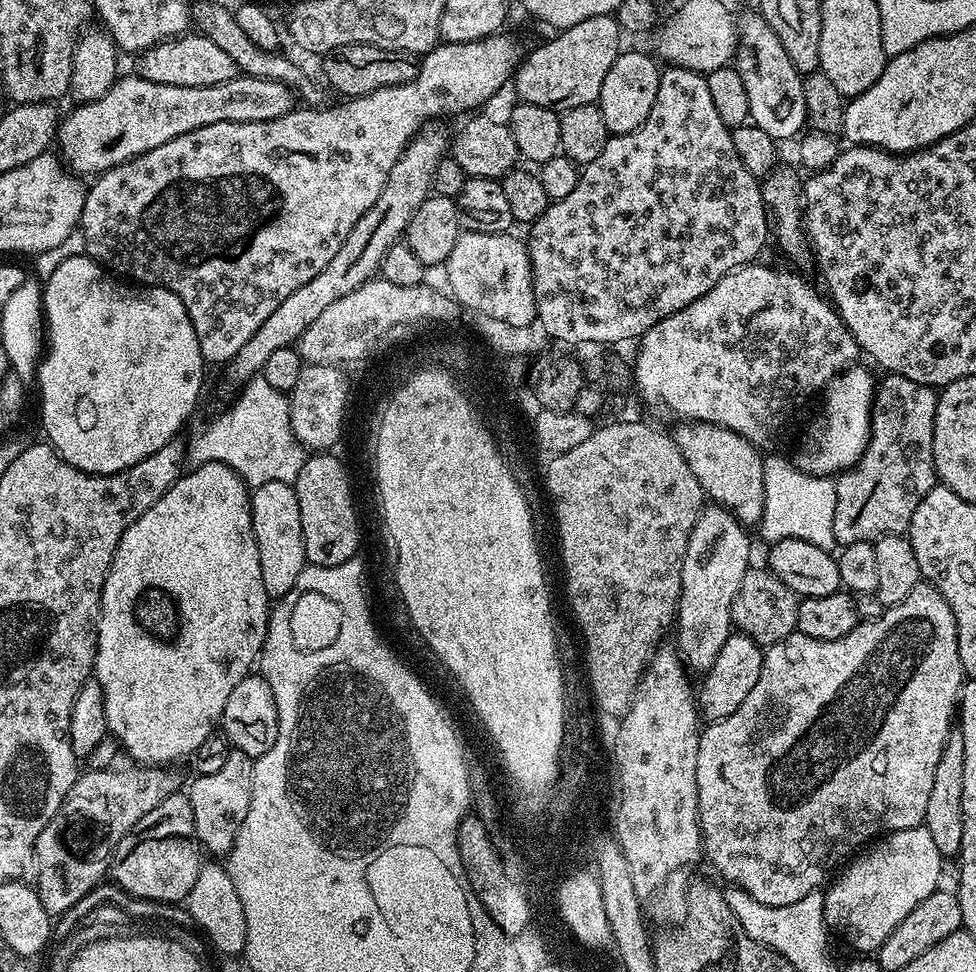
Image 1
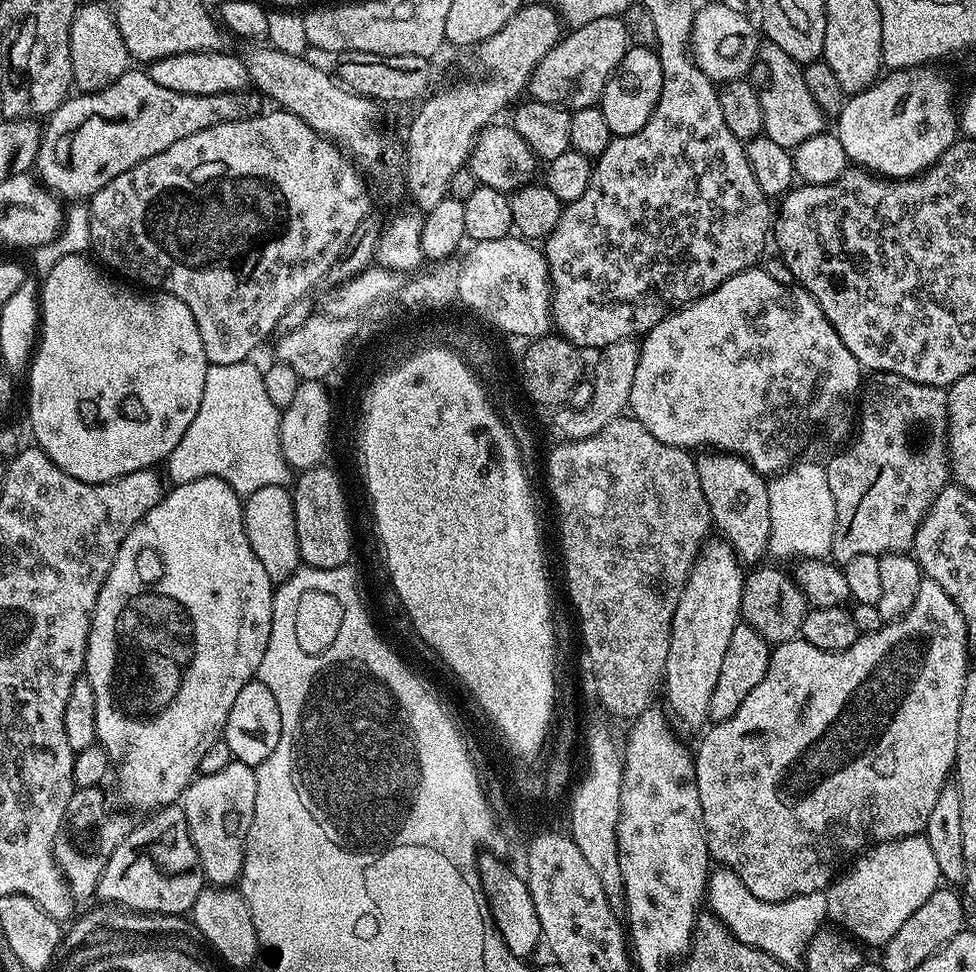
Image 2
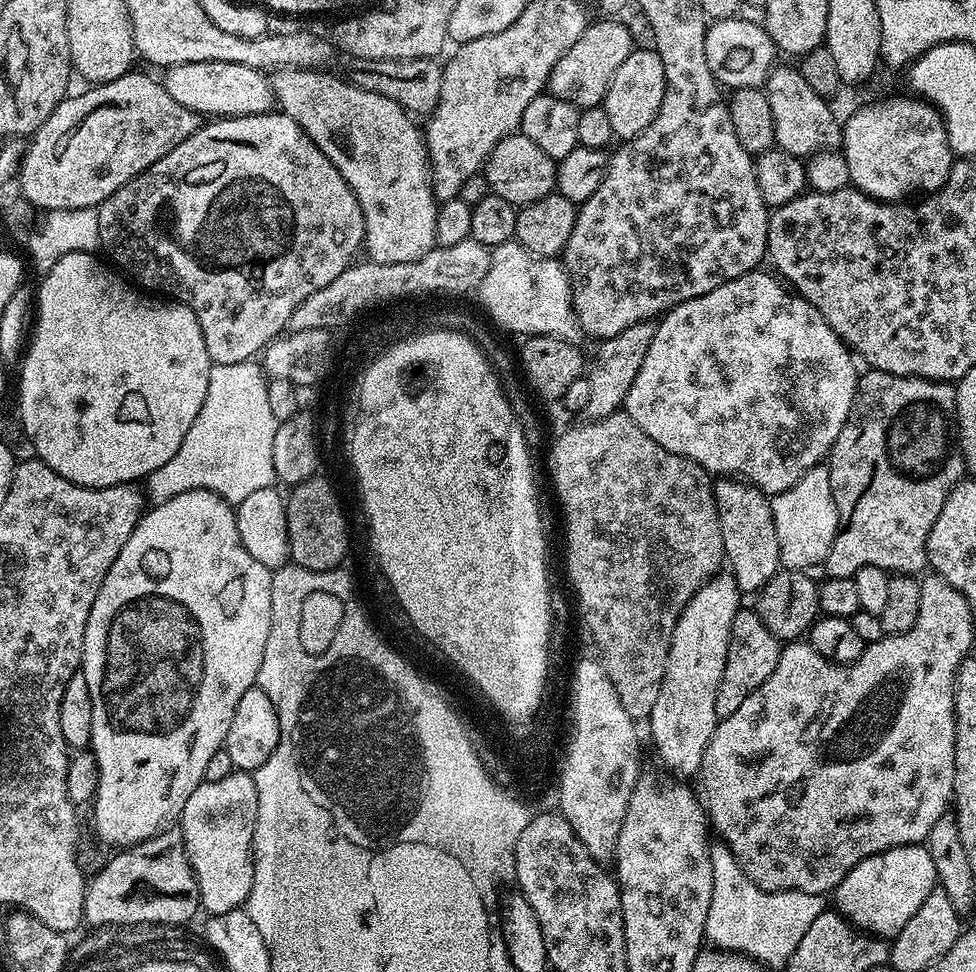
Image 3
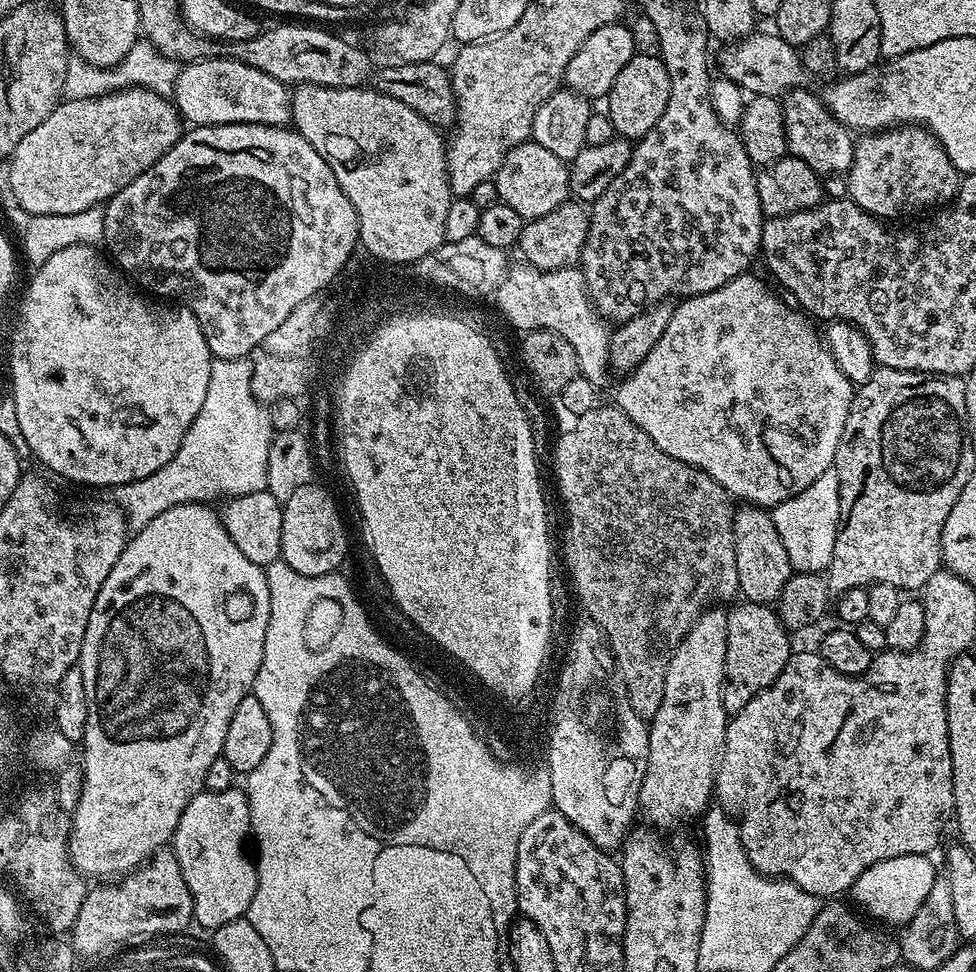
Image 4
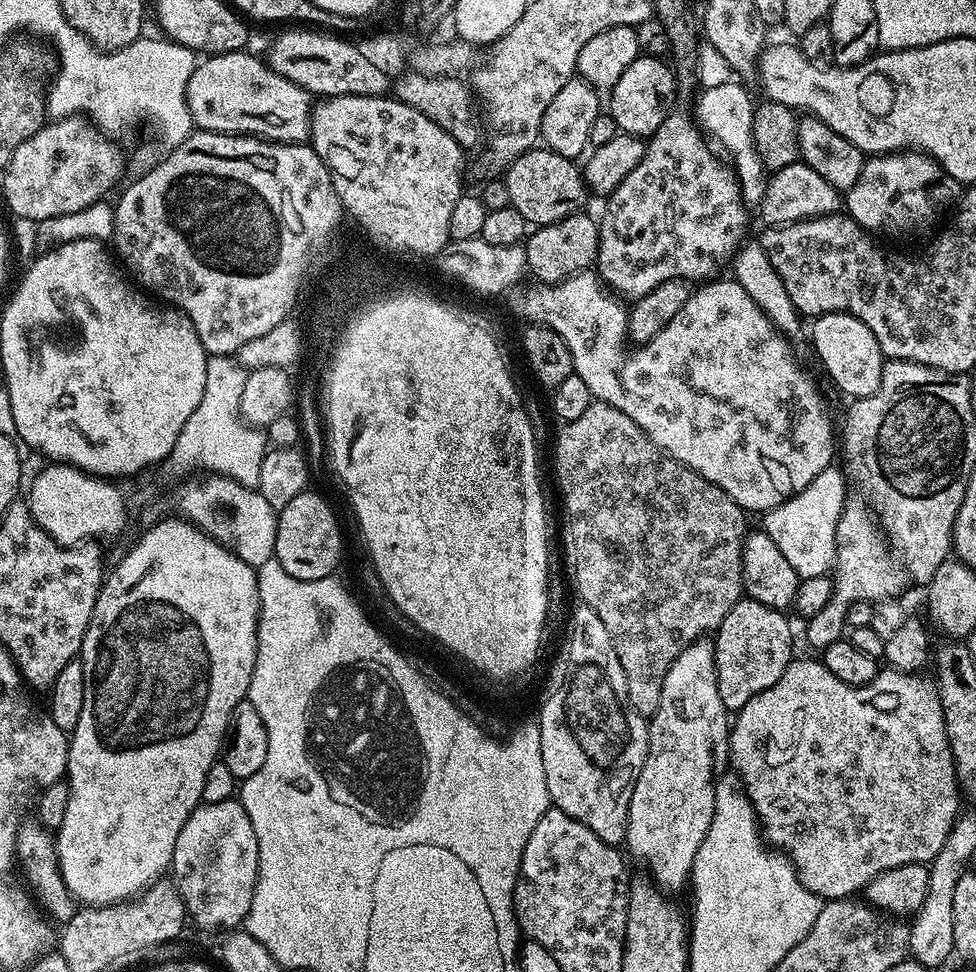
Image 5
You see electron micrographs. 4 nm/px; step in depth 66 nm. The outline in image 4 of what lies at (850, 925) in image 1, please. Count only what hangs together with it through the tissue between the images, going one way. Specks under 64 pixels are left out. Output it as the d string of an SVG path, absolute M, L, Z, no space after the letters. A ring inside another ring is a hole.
M903 856L902 858L886 858L886 862L874 862L870 870L862 870L862 874L854 882L850 890L855 907L865 917L884 926L903 926L918 914L918 906L926 902L926 894L930 894L930 886L938 878L938 868L931 864L928 856Z

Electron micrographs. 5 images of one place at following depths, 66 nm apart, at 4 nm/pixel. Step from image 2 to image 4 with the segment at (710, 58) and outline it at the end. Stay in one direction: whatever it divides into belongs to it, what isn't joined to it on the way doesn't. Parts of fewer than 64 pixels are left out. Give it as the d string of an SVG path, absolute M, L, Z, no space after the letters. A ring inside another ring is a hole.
M753 31L752 35L725 47L728 49L720 56L720 72L724 78L733 80L745 93L780 98L801 83L800 76L805 75L805 70L800 64L799 51L793 45L786 43L781 36L767 36L760 31Z

